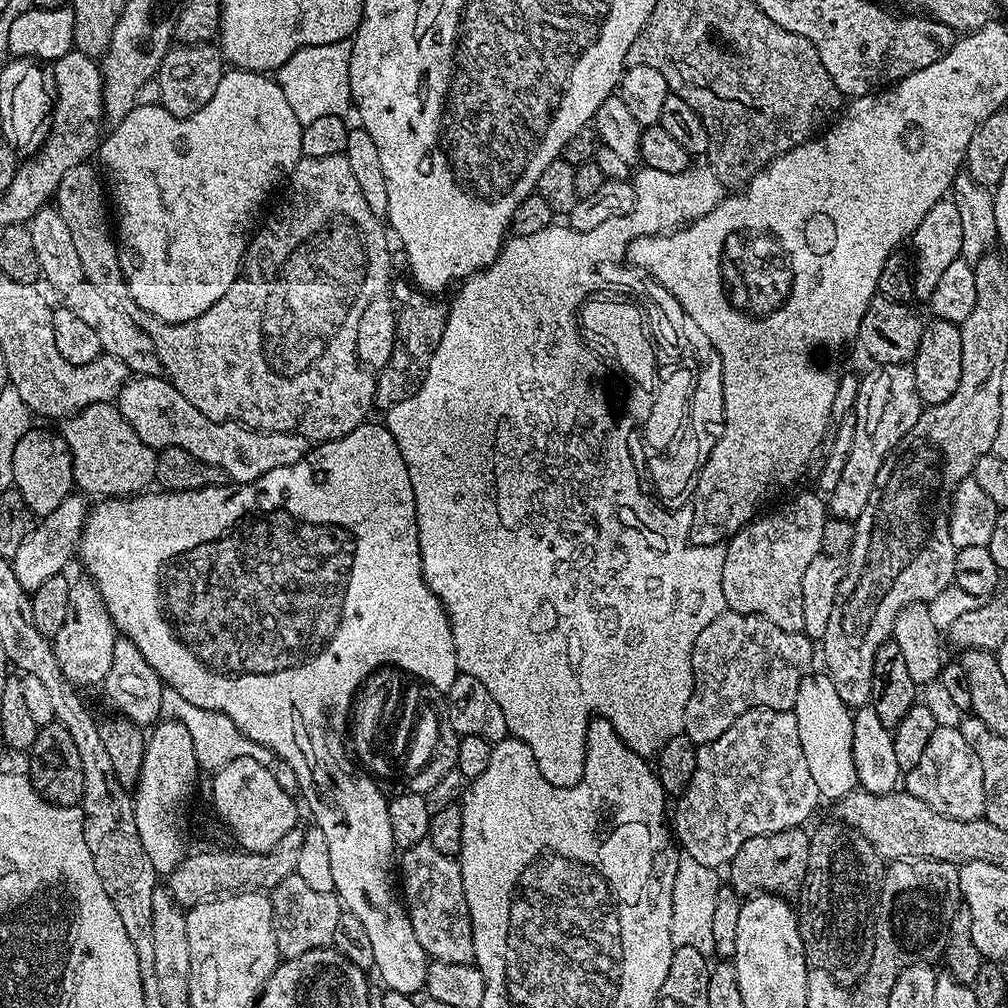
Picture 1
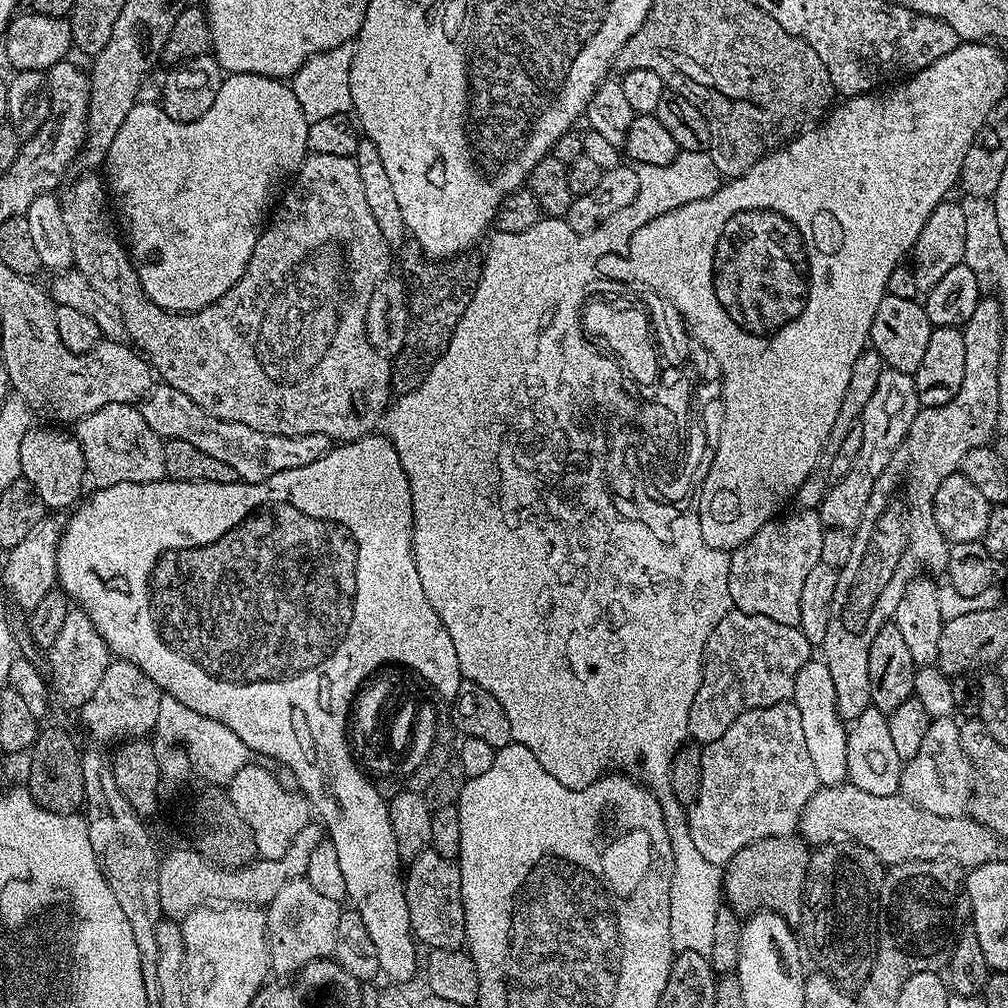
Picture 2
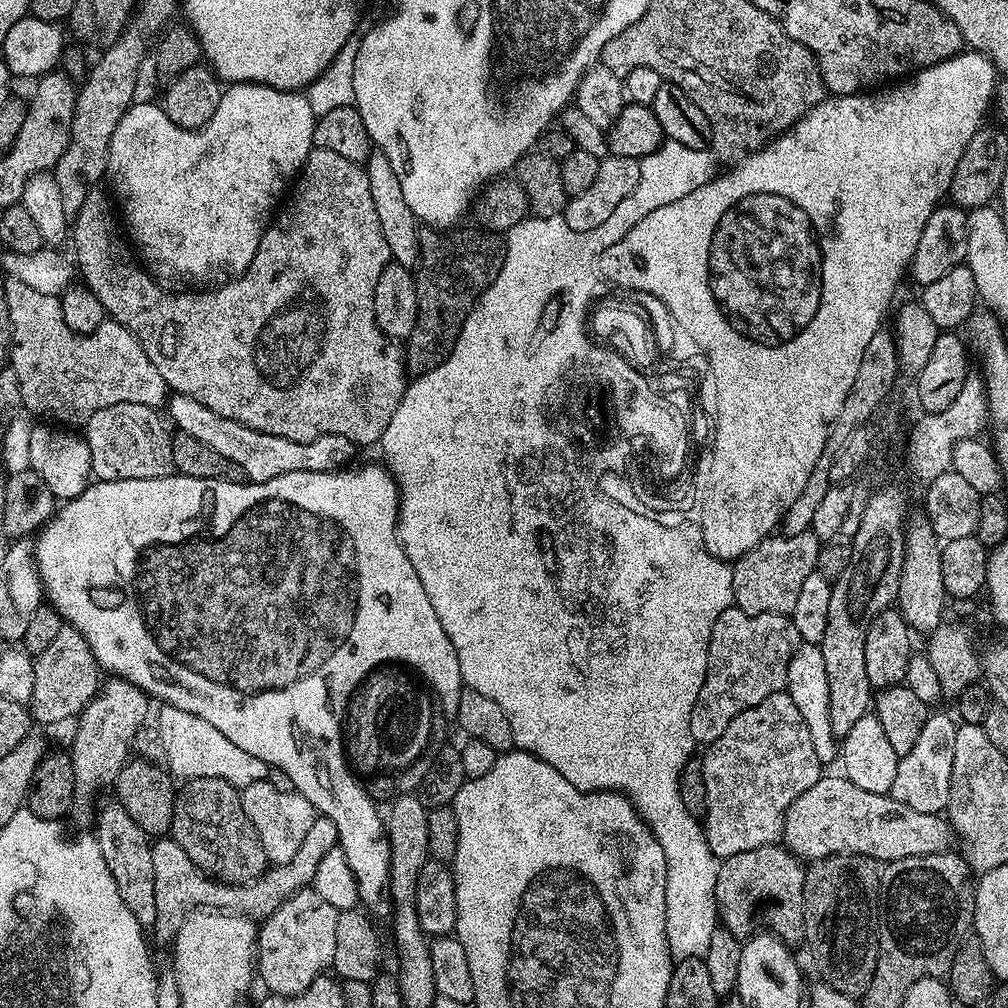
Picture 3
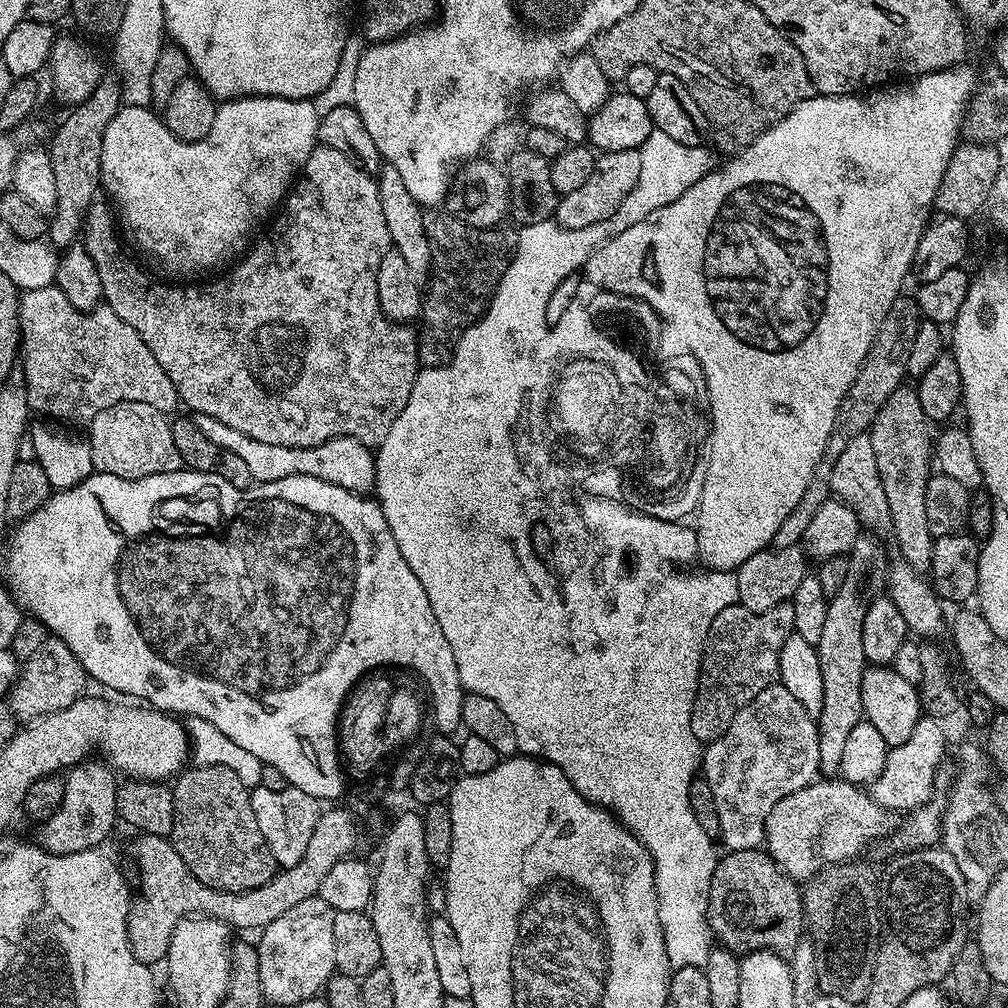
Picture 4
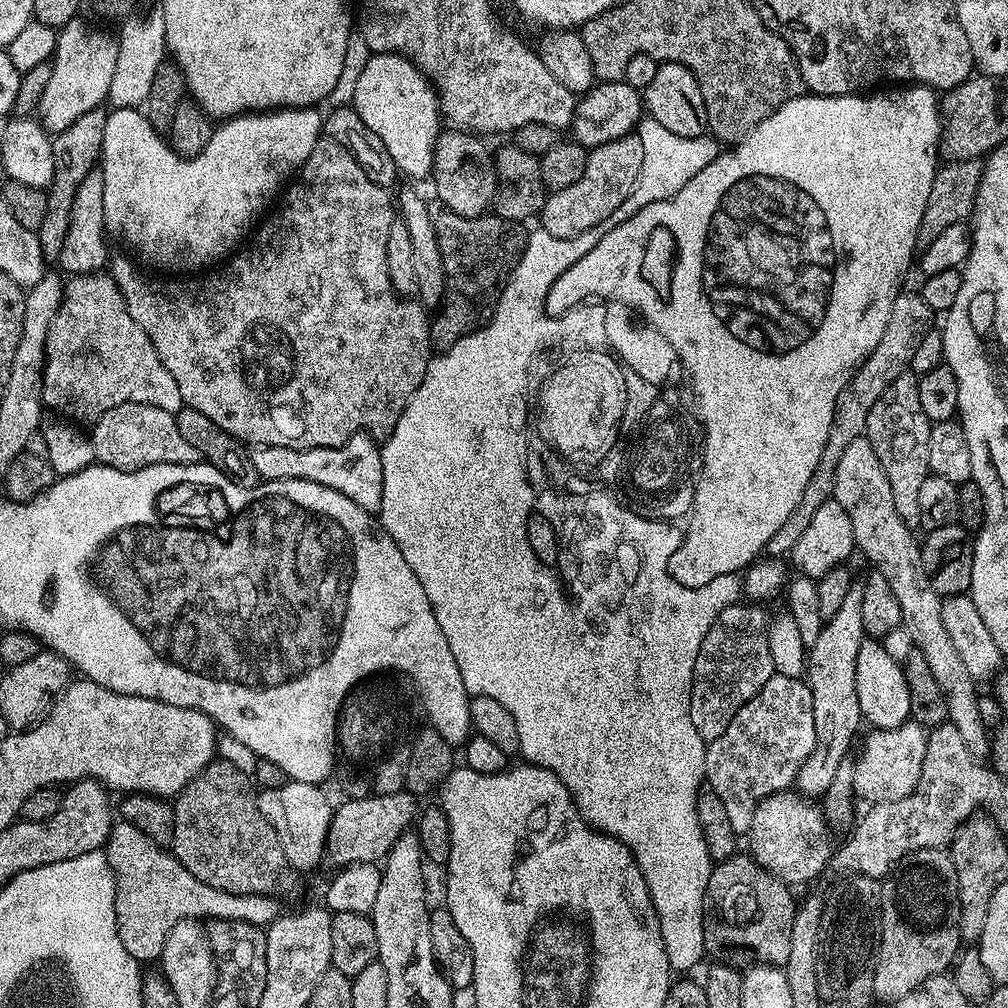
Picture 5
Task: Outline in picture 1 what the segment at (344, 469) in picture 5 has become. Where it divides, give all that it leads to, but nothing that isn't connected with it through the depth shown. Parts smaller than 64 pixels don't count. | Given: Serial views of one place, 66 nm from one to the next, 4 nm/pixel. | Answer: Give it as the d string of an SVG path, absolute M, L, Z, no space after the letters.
M160 374L156 376L137 375L135 378L129 379L123 390L120 391L118 407L121 414L130 422L130 426L134 426L138 438L142 438L142 442L146 442L146 446L157 450L162 448L186 450L190 454L194 454L194 458L198 458L210 466L218 466L224 471L225 477L229 481L238 484L252 484L258 478L270 474L270 470L278 470L278 466L290 466L294 462L298 462L310 450L308 439L293 432L258 432L254 428L244 427L243 424L231 422L219 424L206 418L206 414L194 410L194 406L190 406L190 402L186 402L186 398L182 398L182 394L178 394L175 386Z

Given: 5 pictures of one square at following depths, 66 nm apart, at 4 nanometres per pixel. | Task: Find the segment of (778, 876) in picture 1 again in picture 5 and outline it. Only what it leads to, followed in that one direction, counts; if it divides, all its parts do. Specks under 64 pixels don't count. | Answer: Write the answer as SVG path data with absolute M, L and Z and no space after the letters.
M735 854L713 867L704 895L704 950L713 961L729 964L732 968L747 970L757 964L782 966L790 958L790 934L798 900L792 897L793 889L770 874L748 854Z

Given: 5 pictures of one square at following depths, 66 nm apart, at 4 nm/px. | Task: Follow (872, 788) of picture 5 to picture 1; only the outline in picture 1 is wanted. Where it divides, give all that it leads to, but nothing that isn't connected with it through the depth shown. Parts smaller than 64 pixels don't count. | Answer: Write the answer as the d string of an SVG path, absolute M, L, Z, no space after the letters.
M936 727L934 738L930 738L918 766L906 774L906 791L938 810L938 814L946 814L946 818L981 819L988 793L984 791L984 767L980 754L970 742L966 742L959 728Z

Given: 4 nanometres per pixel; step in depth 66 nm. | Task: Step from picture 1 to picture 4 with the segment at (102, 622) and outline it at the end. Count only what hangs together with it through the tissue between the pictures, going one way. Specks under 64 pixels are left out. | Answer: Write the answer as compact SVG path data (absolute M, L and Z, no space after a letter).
M59 638L49 639L47 645L34 658L30 658L20 669L11 692L6 699L15 714L17 721L35 722L43 716L66 710L81 696L85 695L84 683L90 677L85 672L82 662L78 660L70 646Z

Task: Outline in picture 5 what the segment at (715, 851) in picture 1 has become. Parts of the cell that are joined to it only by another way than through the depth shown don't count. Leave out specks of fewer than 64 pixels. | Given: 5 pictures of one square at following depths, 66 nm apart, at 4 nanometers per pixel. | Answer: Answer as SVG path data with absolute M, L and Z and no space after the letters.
M774 674L734 714L730 726L718 734L718 738L709 741L706 746L706 766L704 767L706 784L720 797L726 813L737 834L746 834L752 825L754 810L766 797L776 792L787 791L796 780L802 763L813 752L816 745L816 731L814 730L814 702L812 691L801 677L786 677Z

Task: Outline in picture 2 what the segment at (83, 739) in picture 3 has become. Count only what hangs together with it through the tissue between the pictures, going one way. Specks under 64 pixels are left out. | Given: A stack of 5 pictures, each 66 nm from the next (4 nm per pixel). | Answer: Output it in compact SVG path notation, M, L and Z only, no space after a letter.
M116 658L106 666L102 682L98 682L94 694L90 694L87 702L78 709L78 716L85 730L97 740L93 740L97 745L115 745L129 738L144 738L149 735L147 732L155 729L158 722L161 695L160 687L149 676L142 674L138 666Z

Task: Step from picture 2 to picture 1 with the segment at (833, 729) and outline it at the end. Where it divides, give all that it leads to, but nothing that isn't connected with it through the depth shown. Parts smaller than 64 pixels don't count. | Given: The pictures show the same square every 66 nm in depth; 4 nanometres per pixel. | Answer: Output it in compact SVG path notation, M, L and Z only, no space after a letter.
M827 673L811 675L802 682L793 712L798 718L798 736L811 775L823 799L837 801L859 785L853 760L853 713L845 706Z

